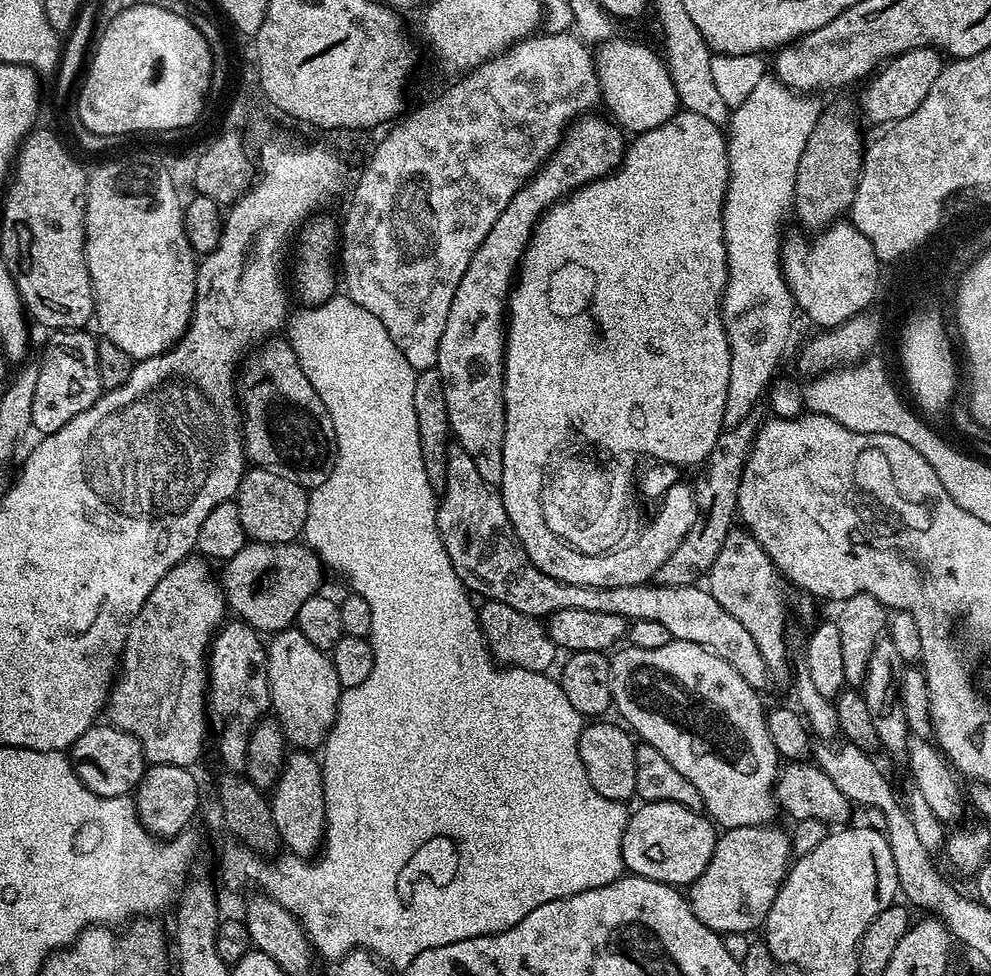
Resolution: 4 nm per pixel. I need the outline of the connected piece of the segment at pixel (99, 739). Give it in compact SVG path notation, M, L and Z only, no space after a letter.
M97 722L88 728L86 734L72 744L70 759L82 786L102 798L128 796L140 785L146 767L140 743L121 728L113 728L107 722Z

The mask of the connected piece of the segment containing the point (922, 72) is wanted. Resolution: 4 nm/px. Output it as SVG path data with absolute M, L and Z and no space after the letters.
M912 48L900 56L893 57L870 81L870 86L862 98L862 108L872 122L896 123L908 117L921 105L930 87L940 77L944 64L935 48Z

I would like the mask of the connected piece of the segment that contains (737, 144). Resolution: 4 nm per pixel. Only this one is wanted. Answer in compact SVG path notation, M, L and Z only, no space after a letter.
M765 74L746 100L734 108L726 125L728 189L724 195L722 226L728 255L728 281L724 287L724 298L720 302L720 316L724 319L726 338L730 342L730 390L726 390L725 428L738 426L746 414L757 411L756 403L759 400L761 402L777 375L776 367L792 336L794 301L792 291L784 281L784 268L780 264L780 223L793 207L798 162L802 158L802 150L806 150L806 138L810 138L822 111L821 105L816 105L812 100L815 99L811 95L801 94Z

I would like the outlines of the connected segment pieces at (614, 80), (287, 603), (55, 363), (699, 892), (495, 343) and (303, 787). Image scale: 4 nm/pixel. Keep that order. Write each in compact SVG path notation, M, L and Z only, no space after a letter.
M618 38L605 40L595 49L594 59L603 107L612 111L611 119L625 133L649 132L677 115L674 82L668 77L661 57L656 56L642 44L631 44L628 40Z
M300 542L290 544L258 544L245 543L234 558L223 565L224 573L219 573L218 583L223 591L227 607L237 612L239 619L255 628L261 634L275 634L284 628L293 627L298 610L306 598L317 595L321 591L320 579L326 575L319 556L311 548Z
M56 330L44 344L44 353L38 357L38 386L34 389L32 407L32 428L40 431L41 437L62 430L70 418L78 418L82 410L90 410L102 395L96 357L98 340L90 333L88 330Z
M742 826L729 828L719 833L716 849L702 874L687 889L686 899L692 908L693 914L710 930L721 934L729 932L742 932L752 934L752 931L763 925L768 916L770 906L778 894L780 885L783 884L788 874L790 861L793 859L792 842L787 831L784 832L777 826Z
M588 114L573 120L552 155L510 198L510 206L498 214L498 222L490 226L490 234L486 234L474 258L470 258L470 266L466 266L458 290L454 290L446 330L442 330L442 342L438 342L435 368L442 378L442 390L446 390L451 435L470 454L482 482L493 486L502 482L506 305L524 249L547 209L577 188L616 171L625 151L625 133L611 119L599 120L596 114Z
M292 750L284 757L284 768L276 780L276 787L271 789L270 803L273 812L274 825L280 835L280 843L291 855L312 858L321 851L324 840L324 819L326 806L324 805L324 769L321 761L316 760L311 751Z

